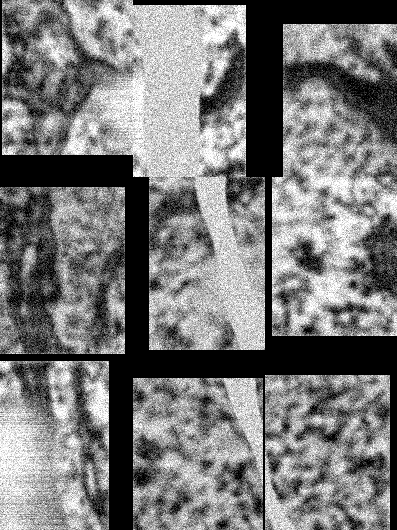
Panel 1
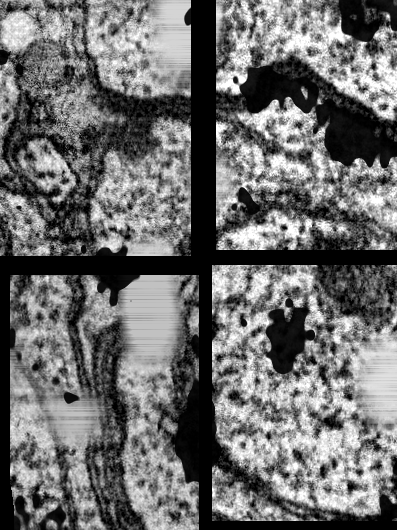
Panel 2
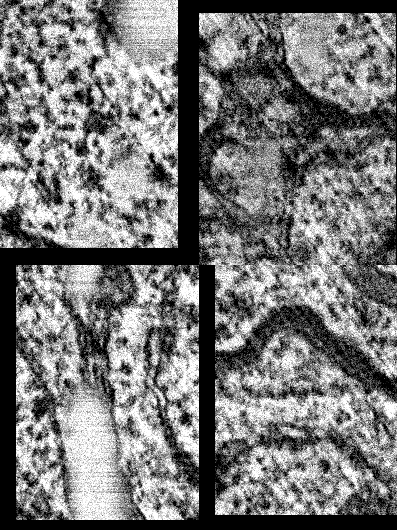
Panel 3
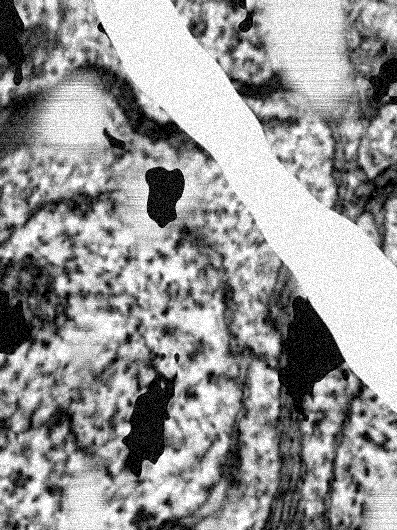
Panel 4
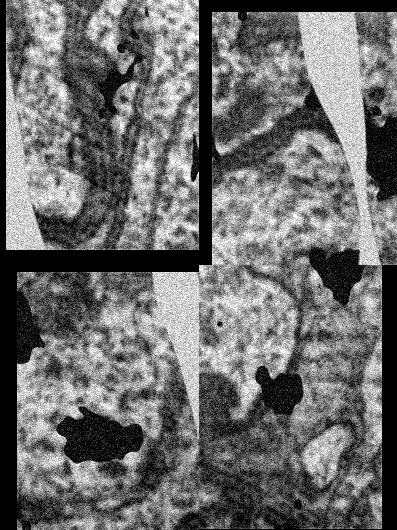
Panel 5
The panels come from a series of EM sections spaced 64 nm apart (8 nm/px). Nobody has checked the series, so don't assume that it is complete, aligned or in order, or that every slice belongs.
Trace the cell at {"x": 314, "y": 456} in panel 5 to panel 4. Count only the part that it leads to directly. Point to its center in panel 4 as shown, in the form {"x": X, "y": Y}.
{"x": 391, "y": 133}

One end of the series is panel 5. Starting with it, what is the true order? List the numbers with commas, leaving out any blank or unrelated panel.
5, 2, 3, 4, 1

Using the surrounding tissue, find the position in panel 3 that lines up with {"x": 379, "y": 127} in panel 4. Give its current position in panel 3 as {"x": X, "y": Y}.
{"x": 240, "y": 159}

